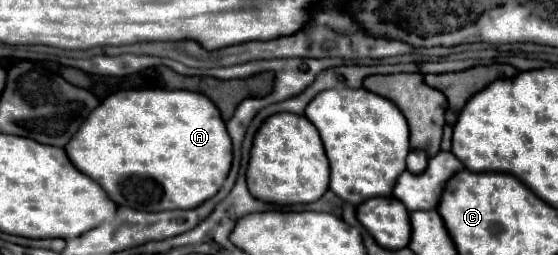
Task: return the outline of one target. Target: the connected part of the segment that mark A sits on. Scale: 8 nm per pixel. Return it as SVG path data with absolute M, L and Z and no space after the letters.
M130 89L130 91L118 91L108 95L100 107L96 107L96 111L92 111L92 115L84 121L84 127L80 127L80 131L72 137L72 143L68 143L66 153L70 157L70 161L90 179L94 179L96 183L102 185L102 189L118 203L118 205L126 205L132 209L140 209L140 211L168 211L172 207L198 207L200 203L212 199L224 185L230 165L232 165L232 141L230 135L226 131L226 123L220 117L218 107L202 93L194 93L194 91L168 91L168 89Z

